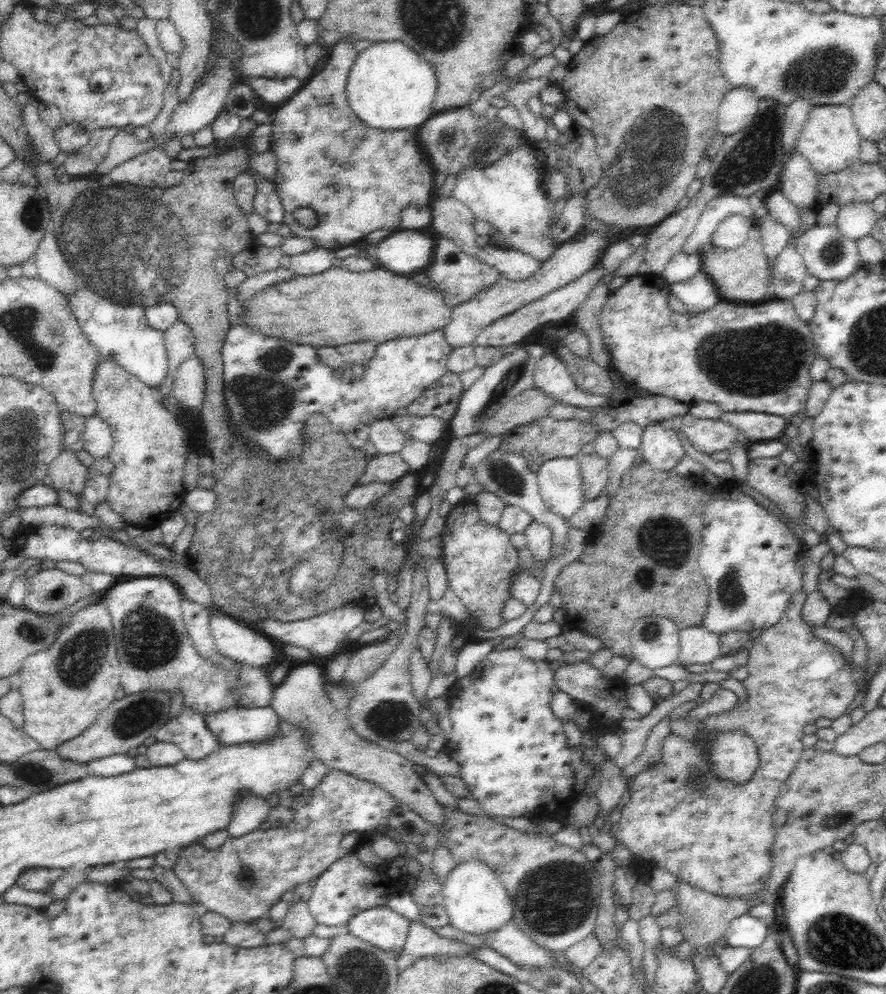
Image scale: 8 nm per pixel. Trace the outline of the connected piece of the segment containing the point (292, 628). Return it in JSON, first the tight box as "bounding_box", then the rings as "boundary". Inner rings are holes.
{"bounding_box":[250,601,367,656],"boundary":[[[348,601],[334,607],[332,610],[299,621],[282,622],[278,619],[264,617],[250,625],[272,640],[306,648],[310,650],[312,655],[332,656],[339,653],[340,650],[344,650],[344,646],[348,644],[348,642],[342,641],[344,636],[365,621],[364,614],[366,614],[366,610],[367,608],[359,601]]]}

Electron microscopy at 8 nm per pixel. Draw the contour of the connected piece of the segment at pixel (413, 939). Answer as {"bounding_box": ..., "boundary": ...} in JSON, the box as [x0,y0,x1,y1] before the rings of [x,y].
{"bounding_box":[397,919,468,974],"boundary":[[[410,919],[402,956],[397,959],[397,973],[402,974],[414,961],[428,955],[448,954],[462,957],[468,951],[468,944],[442,937],[436,931]]]}

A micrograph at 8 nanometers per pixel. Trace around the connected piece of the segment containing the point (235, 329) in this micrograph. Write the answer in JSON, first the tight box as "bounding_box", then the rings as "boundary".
{"bounding_box":[222,324,452,460],"boundary":[[[247,324],[230,327],[224,344],[222,344],[223,383],[222,405],[226,409],[227,424],[231,434],[241,444],[265,452],[269,460],[298,458],[304,452],[304,428],[308,420],[316,414],[324,415],[330,423],[346,435],[348,444],[354,450],[364,451],[369,439],[371,424],[381,419],[392,418],[399,409],[412,406],[421,398],[422,392],[428,390],[447,370],[448,356],[452,348],[446,341],[442,330],[423,336],[412,336],[387,341],[376,346],[376,352],[366,362],[359,377],[344,381],[339,372],[326,366],[319,358],[314,346],[298,345],[284,338],[261,334]]]}

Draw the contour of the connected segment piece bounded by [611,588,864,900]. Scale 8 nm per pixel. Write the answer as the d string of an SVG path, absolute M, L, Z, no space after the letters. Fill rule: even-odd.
M800 588L790 598L784 616L755 638L745 662L748 676L741 681L746 697L738 699L731 709L700 720L693 739L668 733L666 742L662 742L660 747L660 760L626 780L625 789L630 793L630 799L621 811L622 819L614 824L611 836L619 838L632 854L643 858L638 861L639 870L636 872L643 880L649 876L650 870L661 866L695 888L730 900L754 899L767 888L765 883L771 878L774 868L772 846L777 831L774 825L775 800L782 784L801 762L805 750L803 738L819 718L836 720L845 716L854 696L864 684L862 671L854 664L848 666L837 648L818 640L811 633L811 626L800 620L799 612L806 597ZM738 730L752 740L758 755L758 768L744 784L716 776L709 758L712 738Z

